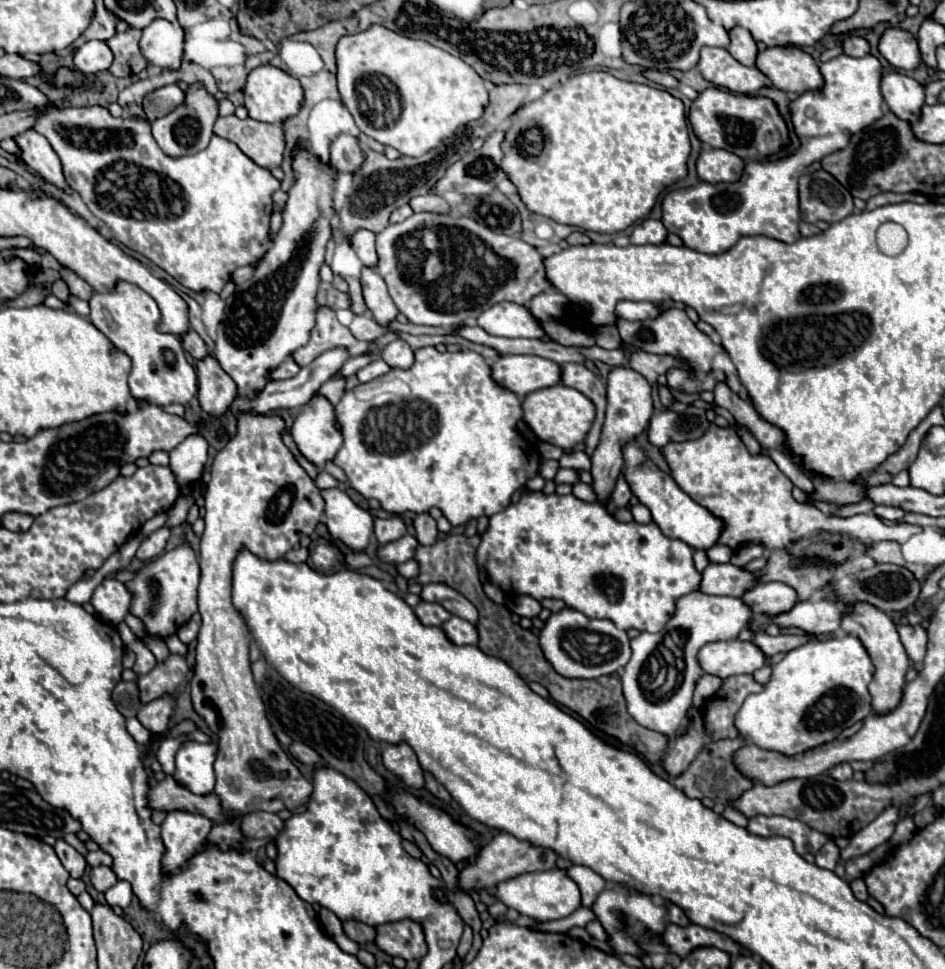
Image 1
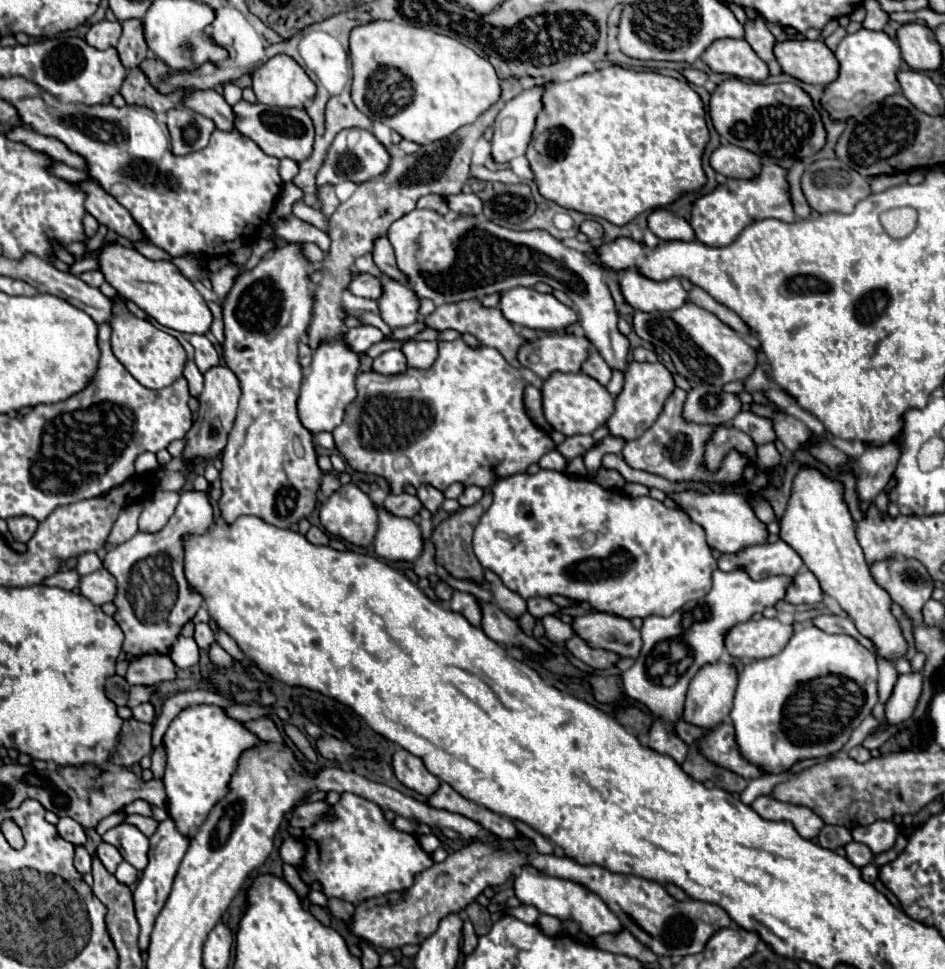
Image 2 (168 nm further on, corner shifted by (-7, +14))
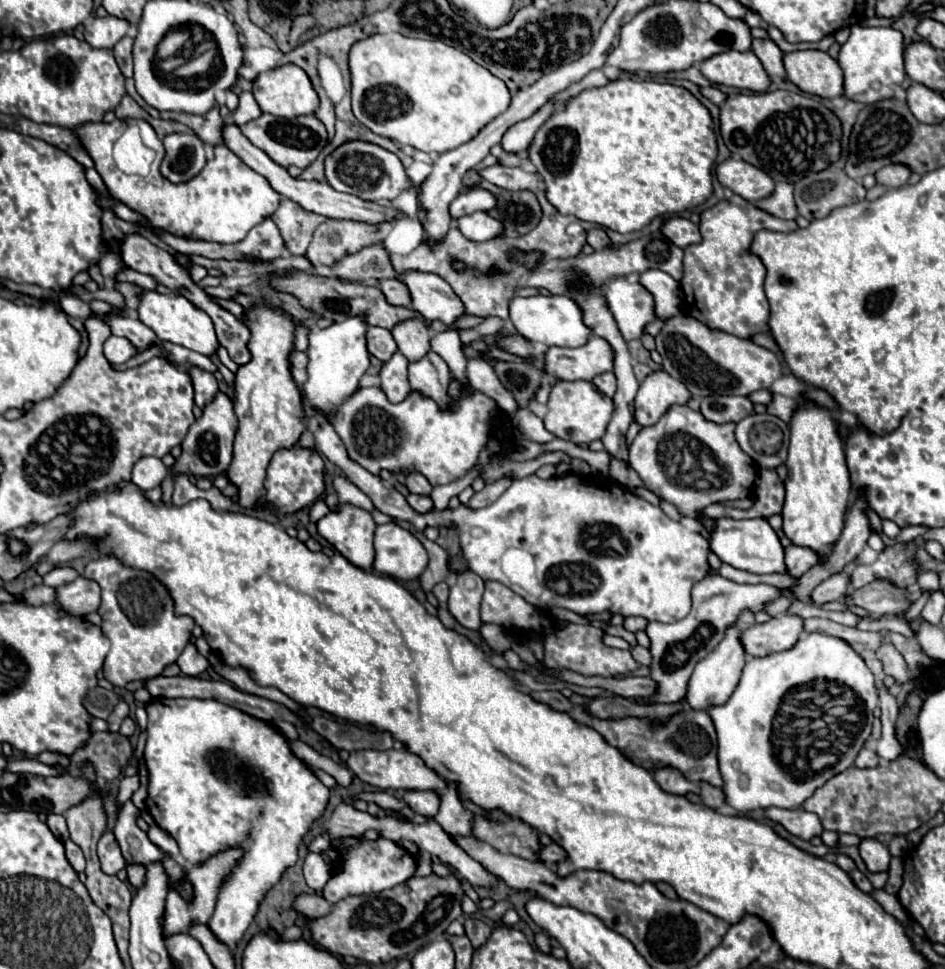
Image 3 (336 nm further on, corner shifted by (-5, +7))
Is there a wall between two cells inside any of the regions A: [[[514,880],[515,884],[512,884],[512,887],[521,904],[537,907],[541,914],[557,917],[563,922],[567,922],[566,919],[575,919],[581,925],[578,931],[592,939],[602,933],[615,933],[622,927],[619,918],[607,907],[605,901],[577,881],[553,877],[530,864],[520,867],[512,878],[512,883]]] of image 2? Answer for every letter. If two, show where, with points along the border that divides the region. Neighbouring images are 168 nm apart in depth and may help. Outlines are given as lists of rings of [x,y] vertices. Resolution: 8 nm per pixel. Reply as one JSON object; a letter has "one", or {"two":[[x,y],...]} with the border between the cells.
{"A":"one"}

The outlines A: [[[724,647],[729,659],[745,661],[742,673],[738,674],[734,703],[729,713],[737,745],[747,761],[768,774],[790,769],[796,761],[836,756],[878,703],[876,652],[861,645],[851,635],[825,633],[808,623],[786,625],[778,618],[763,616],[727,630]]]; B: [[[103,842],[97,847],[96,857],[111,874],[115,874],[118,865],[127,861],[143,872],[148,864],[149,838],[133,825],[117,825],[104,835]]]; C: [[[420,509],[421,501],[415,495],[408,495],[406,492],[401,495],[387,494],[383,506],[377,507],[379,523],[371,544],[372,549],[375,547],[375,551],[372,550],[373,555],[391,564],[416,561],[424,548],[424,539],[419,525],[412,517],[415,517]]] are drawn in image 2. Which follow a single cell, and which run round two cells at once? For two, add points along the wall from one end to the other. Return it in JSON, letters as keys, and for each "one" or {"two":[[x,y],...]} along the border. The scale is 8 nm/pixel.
{"A":{"two":[[795,625],[792,635],[778,653],[766,658],[745,661]]},"B":{"two":[[103,842],[112,844],[118,850],[123,860]]},"C":{"two":[[381,507],[393,515],[411,518]]}}

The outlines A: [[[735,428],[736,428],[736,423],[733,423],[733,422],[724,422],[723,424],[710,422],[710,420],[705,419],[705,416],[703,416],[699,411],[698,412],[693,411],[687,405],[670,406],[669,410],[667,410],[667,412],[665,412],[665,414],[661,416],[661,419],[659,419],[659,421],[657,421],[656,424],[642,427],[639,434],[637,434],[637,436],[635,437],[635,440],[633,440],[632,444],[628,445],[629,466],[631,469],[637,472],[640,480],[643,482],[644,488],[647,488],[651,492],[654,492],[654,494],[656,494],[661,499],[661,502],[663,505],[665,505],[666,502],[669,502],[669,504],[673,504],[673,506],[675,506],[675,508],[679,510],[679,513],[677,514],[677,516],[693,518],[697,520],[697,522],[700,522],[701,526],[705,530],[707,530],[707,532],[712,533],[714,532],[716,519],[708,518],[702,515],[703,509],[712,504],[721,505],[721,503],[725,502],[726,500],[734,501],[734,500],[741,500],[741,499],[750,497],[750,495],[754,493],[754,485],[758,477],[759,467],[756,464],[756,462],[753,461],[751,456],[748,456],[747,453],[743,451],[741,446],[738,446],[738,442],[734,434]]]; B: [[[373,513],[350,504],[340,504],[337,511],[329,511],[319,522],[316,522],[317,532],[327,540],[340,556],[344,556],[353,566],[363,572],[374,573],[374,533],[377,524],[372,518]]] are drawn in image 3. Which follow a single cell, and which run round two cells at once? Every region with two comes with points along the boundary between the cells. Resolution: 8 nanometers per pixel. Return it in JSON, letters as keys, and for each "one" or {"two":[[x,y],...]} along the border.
{"A":"one","B":"one"}

